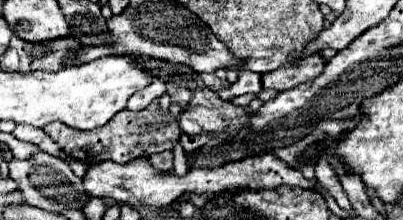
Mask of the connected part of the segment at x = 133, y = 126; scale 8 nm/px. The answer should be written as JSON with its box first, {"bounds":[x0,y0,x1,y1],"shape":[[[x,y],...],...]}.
{"bounds":[43,99,181,163],"shape":[[[157,99],[147,109],[137,113],[127,109],[119,111],[119,115],[111,119],[111,123],[105,123],[103,127],[97,127],[93,131],[77,131],[59,121],[49,123],[47,127],[43,127],[43,131],[55,143],[59,143],[67,155],[87,163],[101,163],[105,159],[113,159],[115,163],[129,163],[131,159],[137,157],[151,157],[161,151],[171,151],[175,147],[175,141],[181,137],[181,129],[177,127],[175,117],[161,115]]]}

